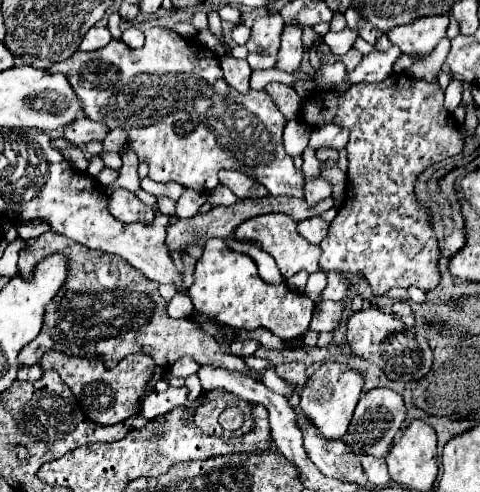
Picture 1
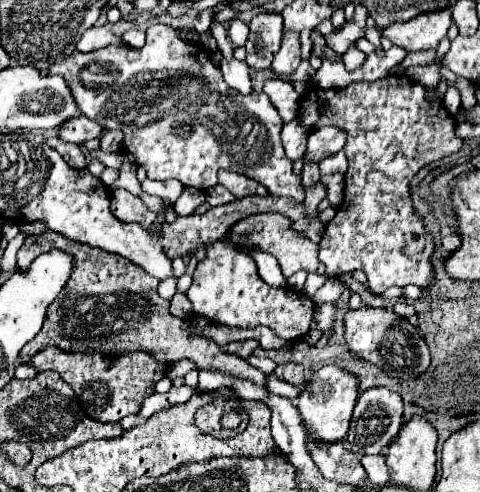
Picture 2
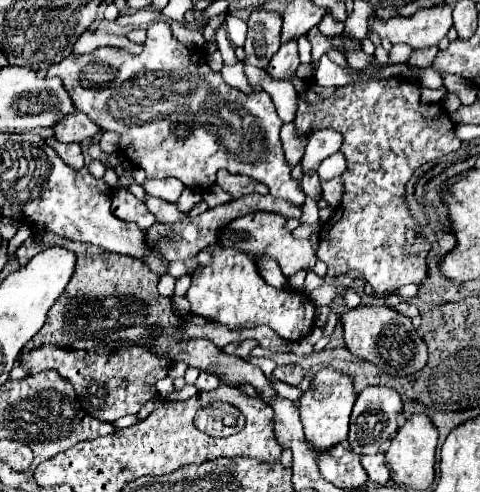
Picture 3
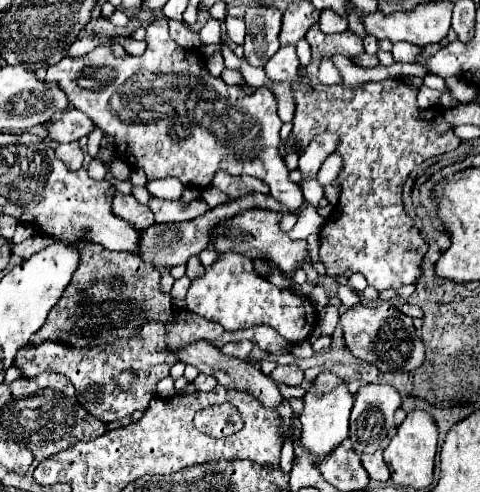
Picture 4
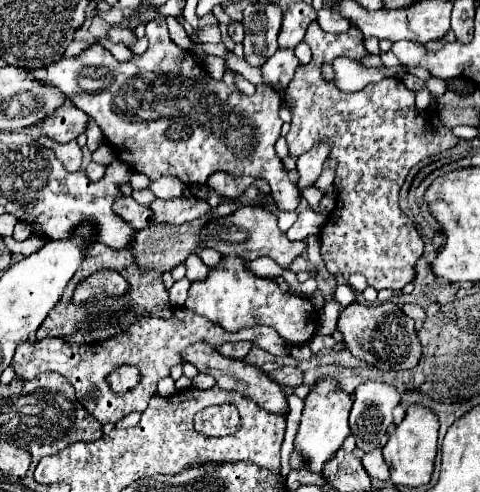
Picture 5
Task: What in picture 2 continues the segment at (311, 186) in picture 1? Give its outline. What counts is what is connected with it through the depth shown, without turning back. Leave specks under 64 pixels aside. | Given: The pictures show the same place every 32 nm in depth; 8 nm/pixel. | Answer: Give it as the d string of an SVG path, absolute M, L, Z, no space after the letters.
M318 184L314 190L306 192L306 200L304 200L304 208L308 208L308 216L306 216L306 220L314 220L314 218L318 218L318 214L316 214L316 206L318 206L318 202L320 202L324 196L326 196L326 190L324 190L322 184Z

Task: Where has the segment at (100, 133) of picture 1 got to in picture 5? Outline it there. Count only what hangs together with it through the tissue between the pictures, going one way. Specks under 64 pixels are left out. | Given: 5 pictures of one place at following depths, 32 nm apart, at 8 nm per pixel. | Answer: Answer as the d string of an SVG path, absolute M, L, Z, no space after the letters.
M64 106L60 108L60 112L52 112L48 120L40 120L36 128L40 128L44 136L56 142L70 142L80 132L84 132L86 122L88 122L88 116L82 110L78 110L76 106Z

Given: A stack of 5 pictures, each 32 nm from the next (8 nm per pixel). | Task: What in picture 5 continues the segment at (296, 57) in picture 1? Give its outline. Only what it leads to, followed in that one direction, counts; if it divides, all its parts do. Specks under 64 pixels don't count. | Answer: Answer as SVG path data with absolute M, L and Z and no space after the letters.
M278 50L274 56L270 56L262 64L262 78L266 86L272 86L274 90L284 90L294 78L294 70L298 68L298 58L292 50Z

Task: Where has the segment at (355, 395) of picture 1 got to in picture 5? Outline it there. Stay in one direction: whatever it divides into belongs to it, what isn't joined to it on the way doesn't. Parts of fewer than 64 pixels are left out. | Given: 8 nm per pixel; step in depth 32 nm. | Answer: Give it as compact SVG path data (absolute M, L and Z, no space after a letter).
M324 378L316 386L312 386L312 392L304 400L304 410L302 410L302 422L294 440L294 452L290 454L290 468L300 470L308 468L316 474L320 474L320 468L336 454L336 448L342 446L342 442L350 434L348 426L348 414L352 408L352 398L344 390L340 390L334 380Z

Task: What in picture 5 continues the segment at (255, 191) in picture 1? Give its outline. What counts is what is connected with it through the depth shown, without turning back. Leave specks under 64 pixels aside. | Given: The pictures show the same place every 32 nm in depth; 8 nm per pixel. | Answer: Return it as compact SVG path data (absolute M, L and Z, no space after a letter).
M214 172L208 182L206 182L212 190L216 190L220 196L226 196L226 198L238 198L246 186L254 184L258 186L264 194L270 194L270 188L268 188L268 182L266 180L260 180L260 178L250 178L250 176L242 176L242 178L234 178L226 172Z

